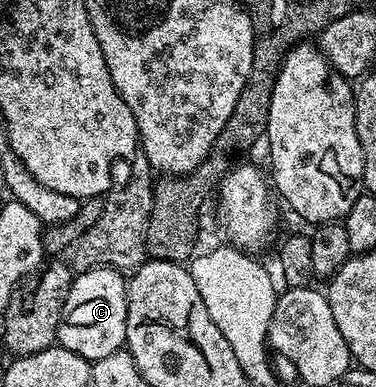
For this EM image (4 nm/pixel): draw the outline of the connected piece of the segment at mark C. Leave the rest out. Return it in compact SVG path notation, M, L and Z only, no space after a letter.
M86 269L77 272L72 278L70 295L66 295L66 303L58 323L56 340L59 348L74 351L74 355L82 355L82 359L86 359L89 363L106 359L106 355L121 352L125 348L127 310L128 287L123 272L115 269Z

